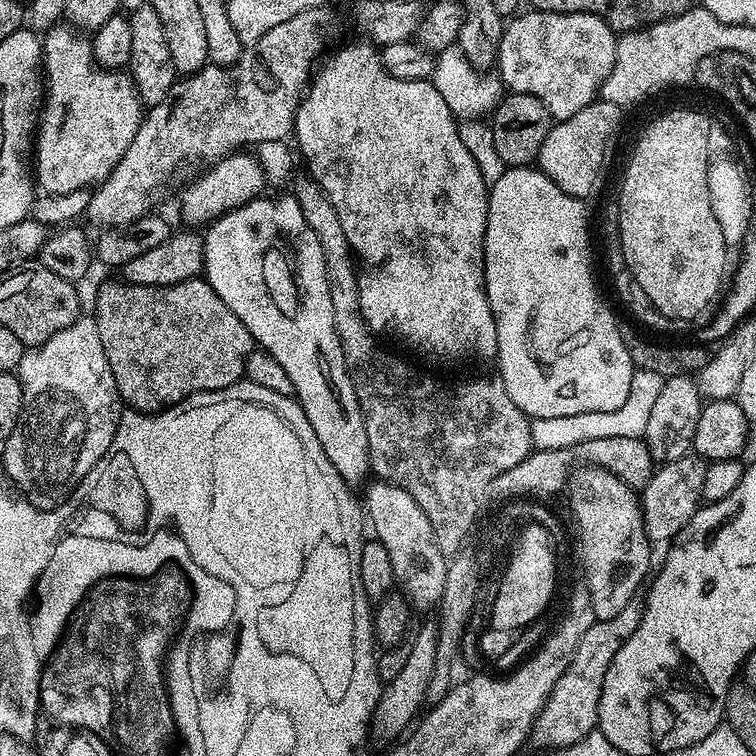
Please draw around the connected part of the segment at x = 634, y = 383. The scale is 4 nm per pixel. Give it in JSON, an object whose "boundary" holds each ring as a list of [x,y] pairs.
{"boundary":[[[636,368],[630,382],[630,394],[626,394],[626,402],[618,406],[618,410],[598,410],[586,414],[574,414],[562,418],[538,418],[532,420],[532,447],[537,452],[542,450],[562,450],[573,448],[576,444],[590,442],[594,438],[634,438],[643,437],[646,422],[654,407],[658,394],[662,394],[665,377],[654,374],[654,370]]]}

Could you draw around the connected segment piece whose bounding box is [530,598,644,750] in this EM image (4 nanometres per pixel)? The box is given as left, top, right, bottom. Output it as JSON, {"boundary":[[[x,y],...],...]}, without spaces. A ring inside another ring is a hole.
{"boundary":[[[633,598],[626,602],[622,614],[614,618],[597,620],[582,634],[582,642],[578,642],[578,650],[574,650],[574,658],[570,666],[566,666],[566,674],[558,678],[550,698],[532,724],[531,743],[540,748],[569,748],[586,738],[598,728],[598,706],[602,698],[602,682],[606,678],[606,670],[610,670],[610,662],[614,662],[614,654],[634,634],[638,622],[644,613],[644,600]]]}

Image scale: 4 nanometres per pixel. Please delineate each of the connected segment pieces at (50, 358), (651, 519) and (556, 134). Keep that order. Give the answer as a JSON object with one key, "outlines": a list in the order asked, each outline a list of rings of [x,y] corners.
{"outlines":[[[[88,314],[81,315],[79,320],[66,326],[66,330],[58,330],[58,334],[44,344],[29,347],[20,363],[18,375],[24,405],[20,407],[20,420],[2,453],[2,469],[11,487],[21,497],[34,505],[44,506],[71,493],[77,484],[88,477],[106,450],[110,450],[116,427],[120,425],[122,401],[102,346],[102,334],[98,332],[95,319]]],[[[689,454],[669,464],[660,464],[642,489],[642,507],[644,509],[644,531],[649,541],[675,541],[690,518],[702,504],[702,481],[706,479],[708,464],[701,457]]],[[[595,99],[578,114],[565,120],[557,120],[542,142],[538,167],[545,172],[566,194],[587,201],[600,184],[600,171],[604,168],[604,155],[608,152],[608,139],[620,124],[621,105]]]]}

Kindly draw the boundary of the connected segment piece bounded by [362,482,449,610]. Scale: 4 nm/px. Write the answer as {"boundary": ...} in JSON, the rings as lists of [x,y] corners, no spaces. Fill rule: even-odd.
{"boundary":[[[375,483],[367,485],[368,493],[362,496],[362,507],[369,521],[376,520],[372,524],[376,531],[373,533],[375,539],[380,540],[390,553],[390,566],[394,566],[399,591],[413,609],[435,609],[446,590],[449,557],[442,554],[434,526],[430,526],[430,518],[426,518],[422,506],[418,506],[418,502],[414,502],[414,498],[410,498],[410,494],[398,486]]]}

